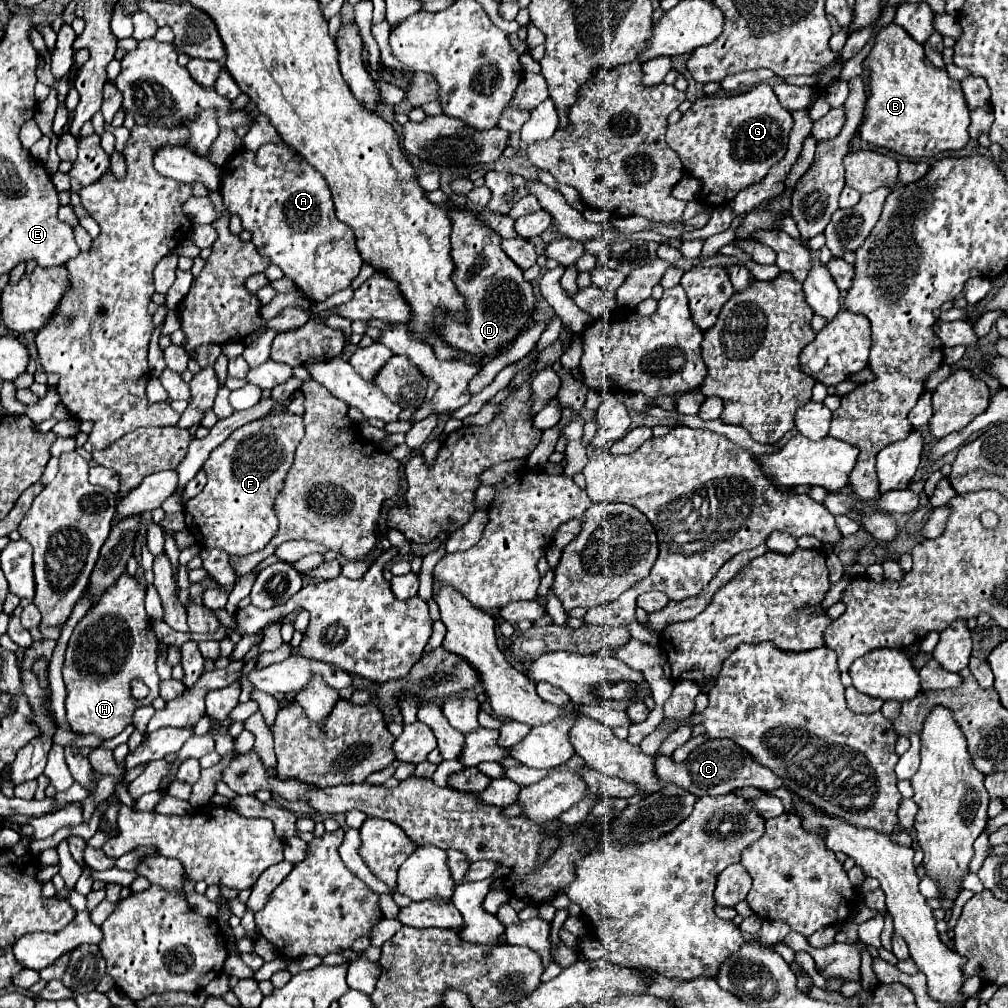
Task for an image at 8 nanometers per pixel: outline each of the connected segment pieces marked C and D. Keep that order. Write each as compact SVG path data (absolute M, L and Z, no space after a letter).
M707 740L703 748L693 750L683 762L675 762L671 756L665 756L665 754L653 756L653 760L655 760L655 776L661 788L675 784L695 794L697 798L721 796L731 792L733 788L743 788L743 786L755 786L763 790L777 790L783 786L783 780L779 776L775 776L769 768L755 764L751 756L731 740Z
M437 204L443 208L451 220L451 258L455 270L451 274L457 292L465 298L465 322L459 322L457 312L435 310L433 330L437 336L451 344L457 350L469 354L485 354L487 358L495 358L511 344L515 338L529 326L535 314L535 294L529 280L523 278L523 270L511 262L511 258L501 248L501 236L487 226L483 216L459 204Z

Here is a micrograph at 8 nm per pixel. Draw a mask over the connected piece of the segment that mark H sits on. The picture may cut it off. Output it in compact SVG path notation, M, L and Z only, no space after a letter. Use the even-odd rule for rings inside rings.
M123 574L111 590L79 620L75 626L63 664L63 680L67 688L65 708L67 720L73 732L95 734L103 740L123 732L139 706L151 706L159 696L159 676L157 676L157 656L159 638L151 630L149 616L143 608L145 588ZM131 680L143 680L149 686L149 696L137 700L131 696Z

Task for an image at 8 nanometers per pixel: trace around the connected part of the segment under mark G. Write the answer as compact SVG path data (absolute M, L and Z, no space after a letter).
M759 84L753 90L739 96L703 96L695 100L693 106L681 116L681 120L667 128L667 144L671 150L677 152L685 170L703 182L703 190L697 196L697 200L703 204L727 204L741 190L761 182L769 174L771 166L783 160L791 128L791 112L787 112L779 104L769 84Z

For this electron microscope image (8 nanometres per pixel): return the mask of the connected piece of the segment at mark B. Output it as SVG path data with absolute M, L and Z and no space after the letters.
M895 22L883 26L875 36L875 44L869 56L863 62L863 68L869 70L869 98L865 102L863 124L859 128L859 136L875 146L893 150L903 156L933 156L945 150L959 150L967 144L969 134L969 110L961 92L961 84L951 80L945 70L927 64L925 50L919 42L915 42L901 26Z

